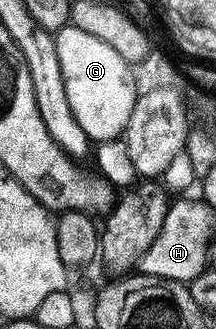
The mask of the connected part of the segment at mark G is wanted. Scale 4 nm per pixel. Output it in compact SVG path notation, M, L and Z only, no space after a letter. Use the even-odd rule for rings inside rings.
M67 25L54 35L56 53L60 59L60 73L64 75L64 89L68 95L68 105L72 107L72 113L76 121L80 123L80 129L92 141L105 141L107 139L119 138L125 132L128 121L132 117L134 102L139 97L139 88L134 88L134 75L131 64L116 53L116 49L104 45L92 33L84 33L84 29Z

